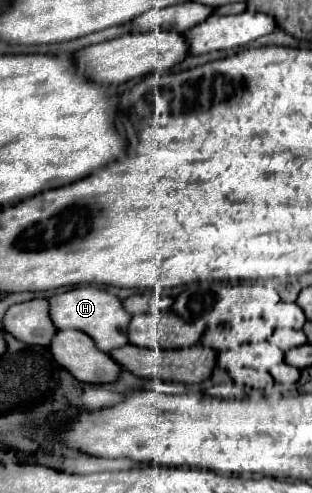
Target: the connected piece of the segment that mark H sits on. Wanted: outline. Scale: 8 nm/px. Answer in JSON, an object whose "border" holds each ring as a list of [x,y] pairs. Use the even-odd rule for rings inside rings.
{"border":[[[94,284],[88,286],[78,286],[74,290],[56,294],[50,298],[50,318],[54,320],[58,330],[82,330],[90,334],[96,342],[96,346],[104,352],[116,350],[118,346],[128,344],[128,324],[132,320],[132,314],[124,308],[122,300],[104,288],[98,288]]]}

